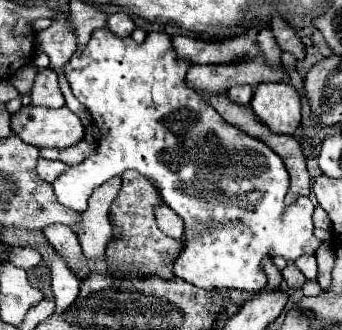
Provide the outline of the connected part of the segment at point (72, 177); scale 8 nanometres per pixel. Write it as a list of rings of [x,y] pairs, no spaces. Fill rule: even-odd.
[[[101,28],[97,30],[89,44],[85,46],[85,50],[77,50],[75,56],[71,56],[71,60],[65,64],[65,76],[71,84],[71,90],[75,94],[75,98],[91,112],[93,116],[93,122],[97,124],[97,128],[101,130],[101,140],[99,140],[99,146],[97,146],[97,152],[91,154],[89,158],[85,158],[85,162],[77,164],[77,166],[69,166],[55,182],[53,182],[53,192],[57,196],[57,200],[73,210],[85,210],[87,208],[87,200],[89,196],[93,194],[95,188],[99,188],[101,184],[105,184],[107,180],[115,178],[115,176],[123,176],[125,170],[137,170],[139,174],[143,174],[161,194],[161,200],[185,222],[185,230],[187,230],[187,236],[185,236],[185,248],[183,252],[179,254],[177,262],[175,262],[175,274],[181,278],[181,280],[187,280],[189,284],[197,286],[197,288],[203,288],[203,290],[261,290],[265,284],[267,284],[267,278],[261,270],[261,260],[265,256],[285,256],[287,262],[293,262],[295,258],[299,258],[301,254],[315,254],[315,250],[319,248],[319,240],[313,236],[313,203],[309,197],[299,197],[293,204],[286,206],[283,202],[287,190],[289,190],[289,178],[287,178],[287,170],[281,162],[281,158],[271,150],[267,148],[261,140],[257,138],[251,138],[247,136],[245,132],[237,130],[235,126],[227,124],[219,114],[217,110],[209,108],[207,106],[207,100],[201,98],[195,90],[187,88],[185,86],[185,72],[189,70],[189,62],[185,60],[177,60],[175,54],[173,54],[173,48],[171,48],[171,36],[163,34],[163,32],[151,32],[147,34],[147,40],[143,44],[137,44],[131,36],[129,38],[117,38],[115,34],[109,34],[107,28]],[[195,226],[201,226],[199,228],[199,234],[193,232]]]

